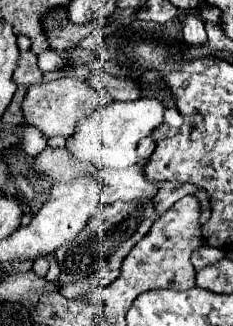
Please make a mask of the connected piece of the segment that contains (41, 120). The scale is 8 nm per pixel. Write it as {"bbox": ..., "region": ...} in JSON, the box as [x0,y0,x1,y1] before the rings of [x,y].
{"bbox":[22,76,104,138],"region":[[[62,76],[58,80],[52,82],[42,82],[38,86],[30,86],[22,98],[22,120],[24,124],[36,126],[46,138],[50,136],[64,136],[68,138],[70,134],[74,134],[76,122],[82,114],[90,114],[94,104],[96,104],[96,96],[104,96],[100,92],[96,92],[88,82],[80,82],[76,78],[70,76]]]}

